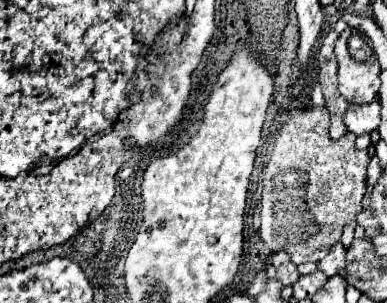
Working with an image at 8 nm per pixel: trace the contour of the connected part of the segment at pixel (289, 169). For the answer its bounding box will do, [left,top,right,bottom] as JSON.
[260,106,368,264]

